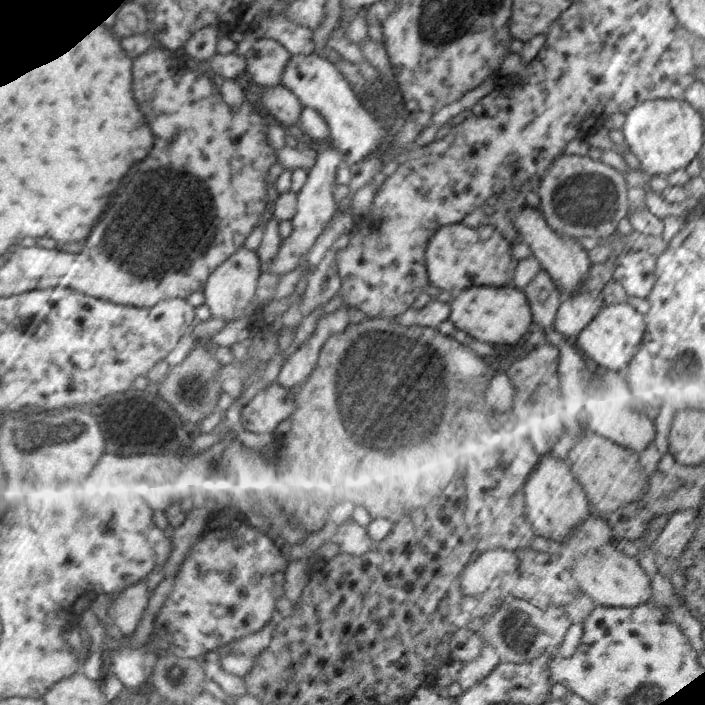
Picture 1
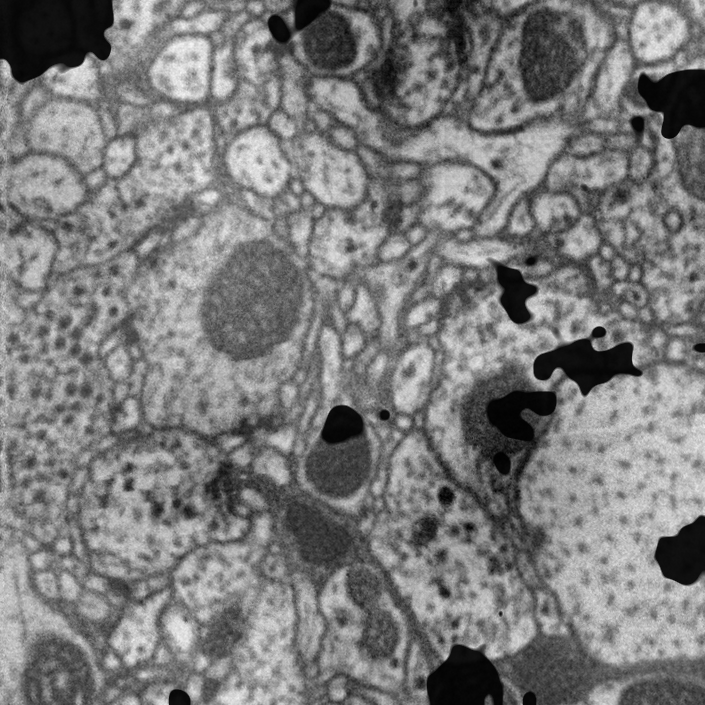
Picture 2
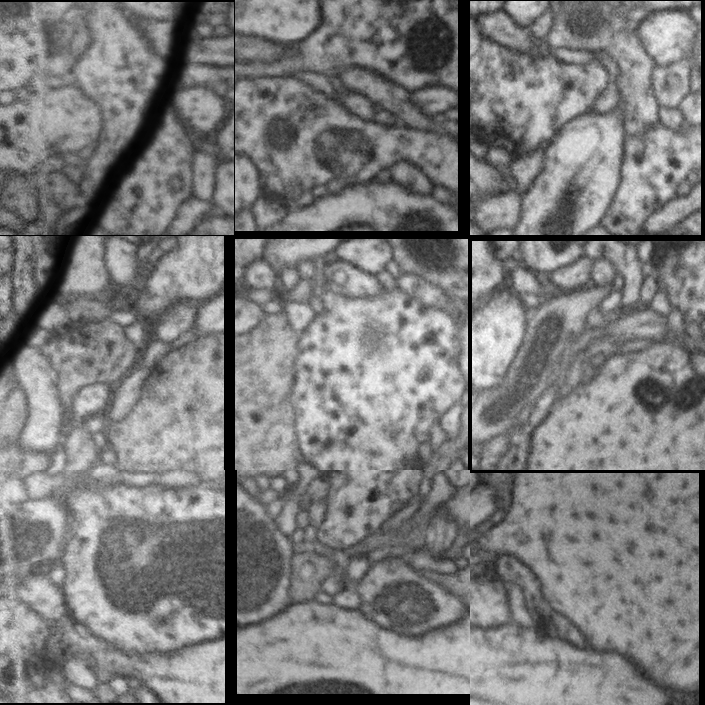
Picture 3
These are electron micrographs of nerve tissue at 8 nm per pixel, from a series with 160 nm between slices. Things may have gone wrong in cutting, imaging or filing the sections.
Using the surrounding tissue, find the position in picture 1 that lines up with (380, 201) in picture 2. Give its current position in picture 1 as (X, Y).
(405, 228)

